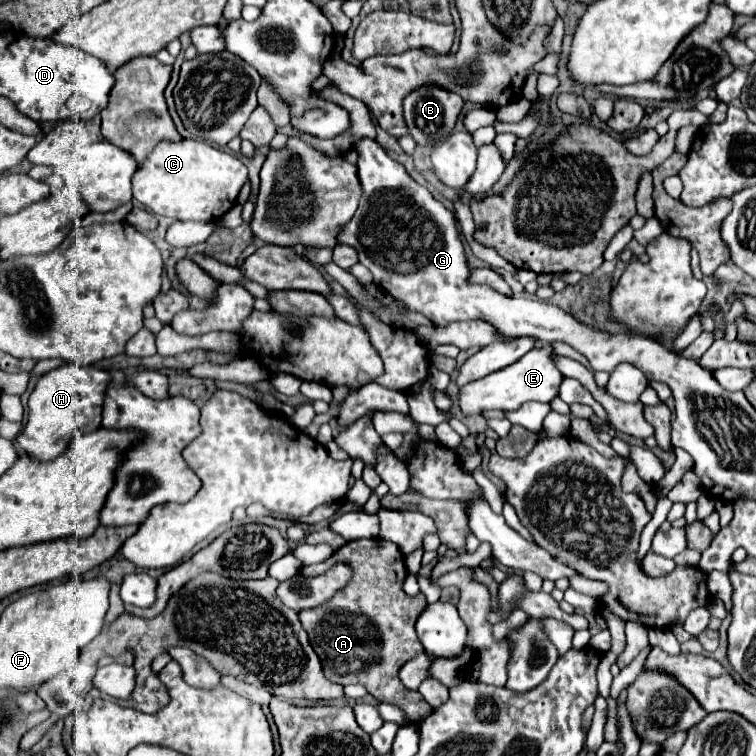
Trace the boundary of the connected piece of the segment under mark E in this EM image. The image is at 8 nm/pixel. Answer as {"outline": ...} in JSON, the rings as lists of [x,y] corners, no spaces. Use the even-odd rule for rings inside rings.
{"outline":[[[545,346],[541,350],[533,348],[529,350],[521,360],[515,364],[497,370],[481,380],[475,380],[471,384],[465,384],[459,388],[459,408],[465,416],[479,416],[485,410],[503,410],[511,412],[517,410],[523,402],[537,400],[537,402],[551,402],[559,394],[559,384],[563,380],[563,374],[555,368],[551,360],[551,346]]]}

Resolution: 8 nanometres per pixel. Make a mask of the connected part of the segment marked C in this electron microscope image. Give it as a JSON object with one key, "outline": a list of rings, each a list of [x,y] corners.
{"outline":[[[181,140],[179,144],[161,142],[147,156],[143,168],[135,172],[133,196],[153,214],[175,220],[215,222],[235,206],[247,178],[247,166],[235,154],[199,140]]]}

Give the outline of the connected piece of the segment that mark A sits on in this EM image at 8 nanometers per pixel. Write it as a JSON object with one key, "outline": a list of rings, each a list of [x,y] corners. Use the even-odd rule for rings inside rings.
{"outline":[[[363,538],[347,542],[321,564],[303,566],[301,574],[323,574],[339,560],[345,560],[353,566],[353,580],[339,590],[331,602],[319,606],[317,610],[313,608],[299,612],[299,620],[309,634],[311,646],[321,658],[323,674],[327,680],[341,686],[365,686],[369,696],[375,700],[405,710],[405,716],[411,722],[425,720],[433,708],[419,692],[407,690],[397,678],[401,664],[423,652],[423,646],[415,636],[415,620],[427,606],[425,598],[411,598],[403,592],[403,580],[407,576],[403,554],[387,540]]]}

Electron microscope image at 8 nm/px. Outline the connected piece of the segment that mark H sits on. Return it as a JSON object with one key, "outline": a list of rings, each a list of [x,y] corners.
{"outline":[[[63,364],[43,374],[29,396],[29,418],[23,434],[17,436],[17,444],[25,456],[35,462],[47,462],[67,450],[67,444],[75,436],[95,432],[101,426],[101,408],[105,386],[111,376],[91,366],[81,368],[75,364]]]}

